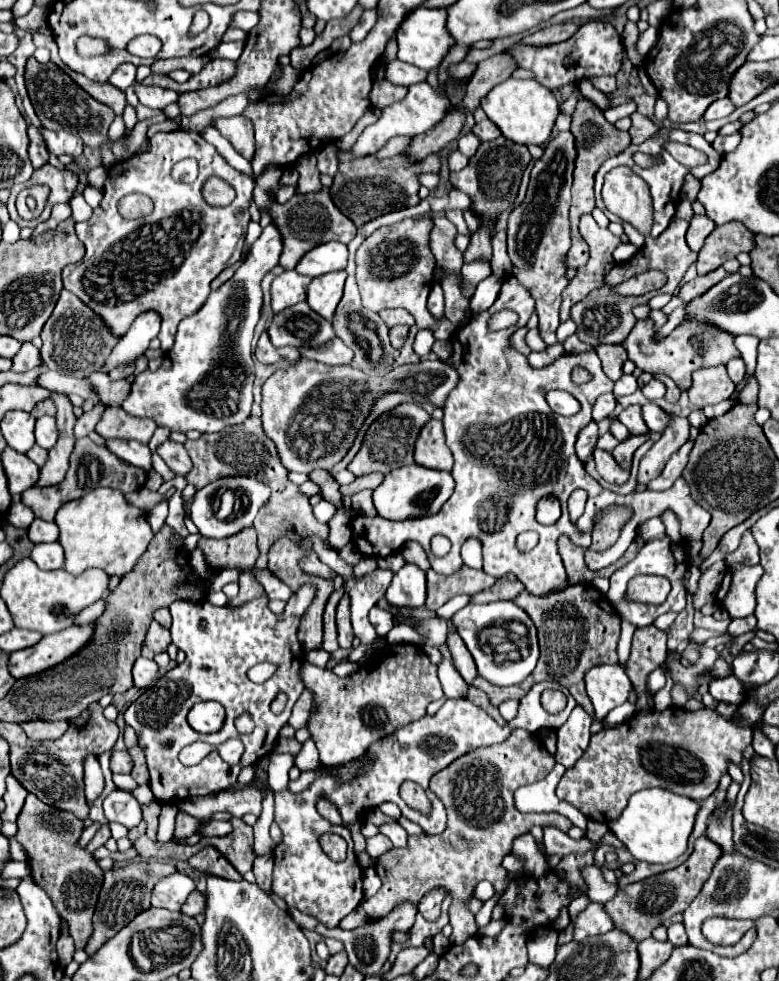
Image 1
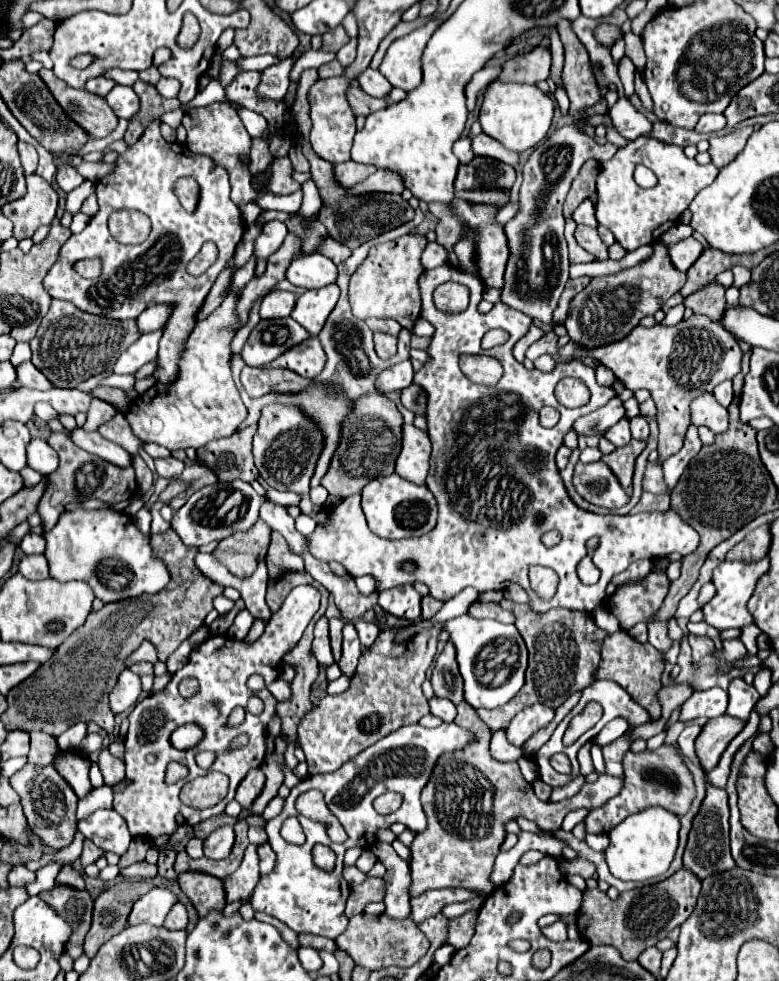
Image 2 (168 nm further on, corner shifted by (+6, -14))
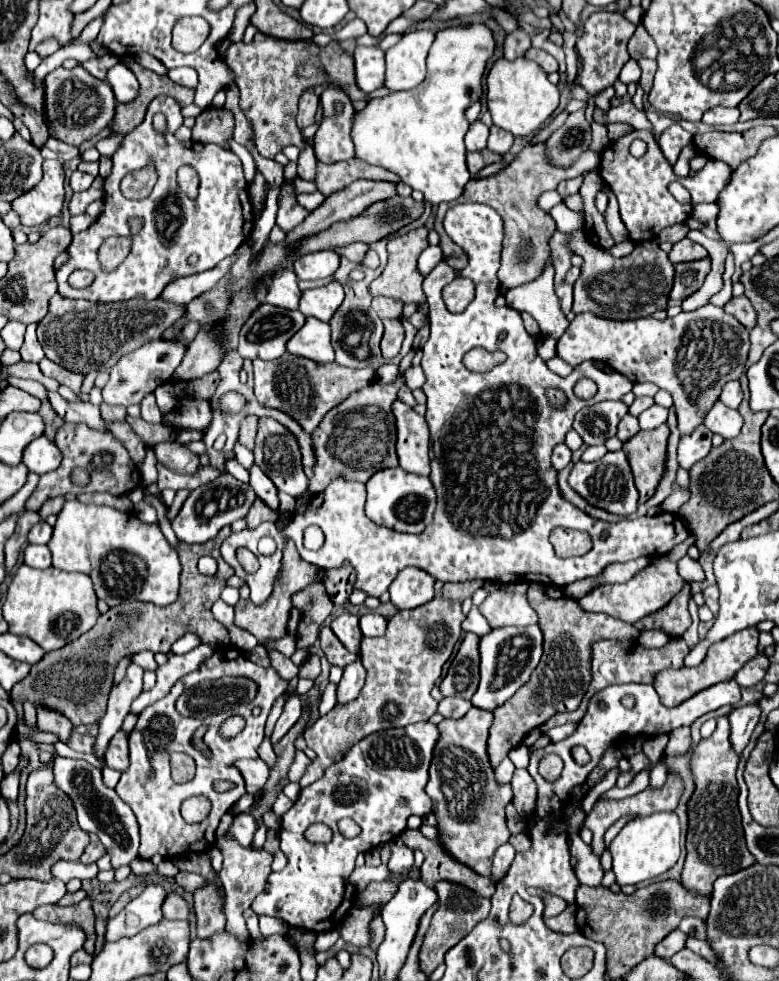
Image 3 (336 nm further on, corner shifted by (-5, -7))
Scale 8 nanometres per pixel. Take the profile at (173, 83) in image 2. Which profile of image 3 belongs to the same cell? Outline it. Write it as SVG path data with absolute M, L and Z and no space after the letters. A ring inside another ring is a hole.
M174 68L168 72L168 78L174 80L180 86L188 86L188 88L196 88L198 84L198 74L192 68Z

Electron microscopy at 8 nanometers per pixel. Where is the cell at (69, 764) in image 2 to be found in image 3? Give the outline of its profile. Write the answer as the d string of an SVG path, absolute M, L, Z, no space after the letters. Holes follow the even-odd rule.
M44 708L38 710L38 730L42 732L52 732L58 736L60 742L68 742L72 736L72 724L66 720L66 716L58 716L58 712L46 712Z

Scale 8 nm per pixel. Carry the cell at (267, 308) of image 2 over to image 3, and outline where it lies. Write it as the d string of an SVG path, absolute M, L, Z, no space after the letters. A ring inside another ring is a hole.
M286 270L272 280L272 286L268 288L264 300L278 308L298 310L300 296L302 296L302 292L298 288L298 278L296 278L294 270Z

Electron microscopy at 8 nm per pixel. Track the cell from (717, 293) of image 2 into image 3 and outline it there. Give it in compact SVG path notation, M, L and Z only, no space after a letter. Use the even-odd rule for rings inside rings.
M736 296L730 298L730 302L724 306L724 312L732 314L740 324L744 324L748 330L756 324L756 312L746 296Z

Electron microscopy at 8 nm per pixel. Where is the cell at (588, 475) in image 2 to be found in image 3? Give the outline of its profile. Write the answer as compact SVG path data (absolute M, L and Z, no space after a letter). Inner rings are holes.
M622 450L620 452L608 452L598 462L582 462L582 460L576 462L574 468L572 468L572 472L570 472L568 482L592 506L604 508L604 510L608 510L612 514L620 514L620 516L634 514L636 512L636 506L638 506L638 490L634 486L632 472L630 472L626 454Z

